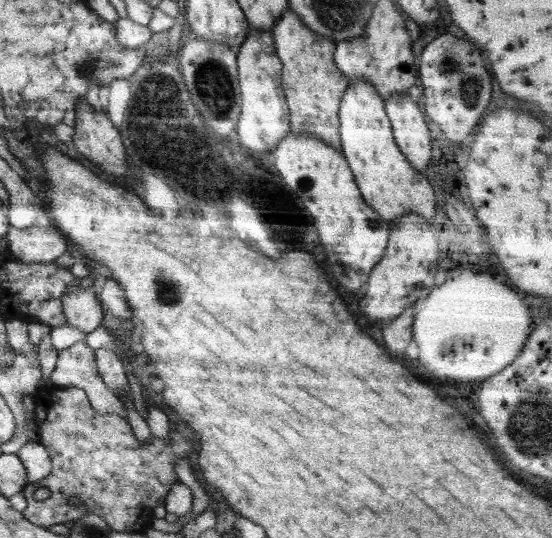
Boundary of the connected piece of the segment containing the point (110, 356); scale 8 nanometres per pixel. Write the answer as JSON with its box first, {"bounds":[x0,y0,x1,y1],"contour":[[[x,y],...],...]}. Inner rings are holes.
{"bounds":[94,348,131,397],"contour":[[[106,348],[94,350],[96,356],[96,365],[103,379],[103,382],[117,396],[125,395],[131,397],[130,387],[127,381],[127,374],[124,370],[124,364],[120,357]]]}

